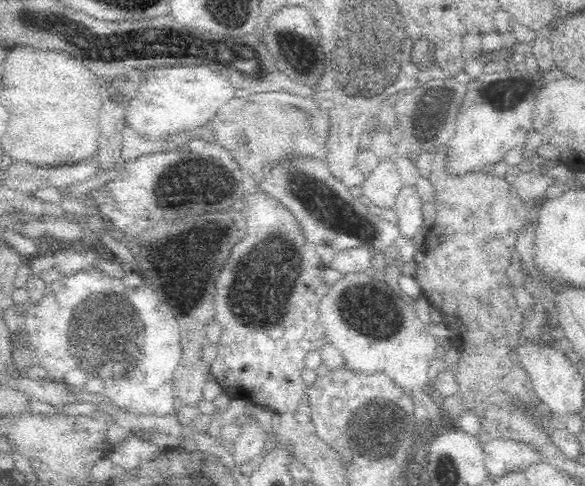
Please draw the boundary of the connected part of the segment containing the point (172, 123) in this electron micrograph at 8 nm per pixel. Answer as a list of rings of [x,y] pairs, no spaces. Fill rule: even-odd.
[[[170,66],[146,70],[140,82],[138,94],[126,108],[128,126],[142,136],[164,138],[168,132],[202,126],[216,110],[230,98],[234,98],[234,86],[222,74],[212,72],[208,66]]]

